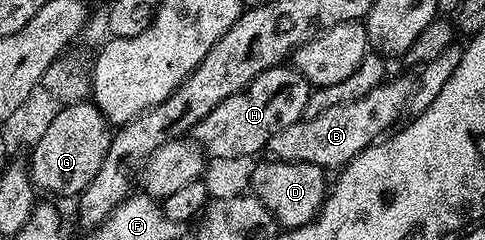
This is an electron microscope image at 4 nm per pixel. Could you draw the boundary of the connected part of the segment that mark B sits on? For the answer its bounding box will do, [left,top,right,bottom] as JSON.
[266,76,413,170]

